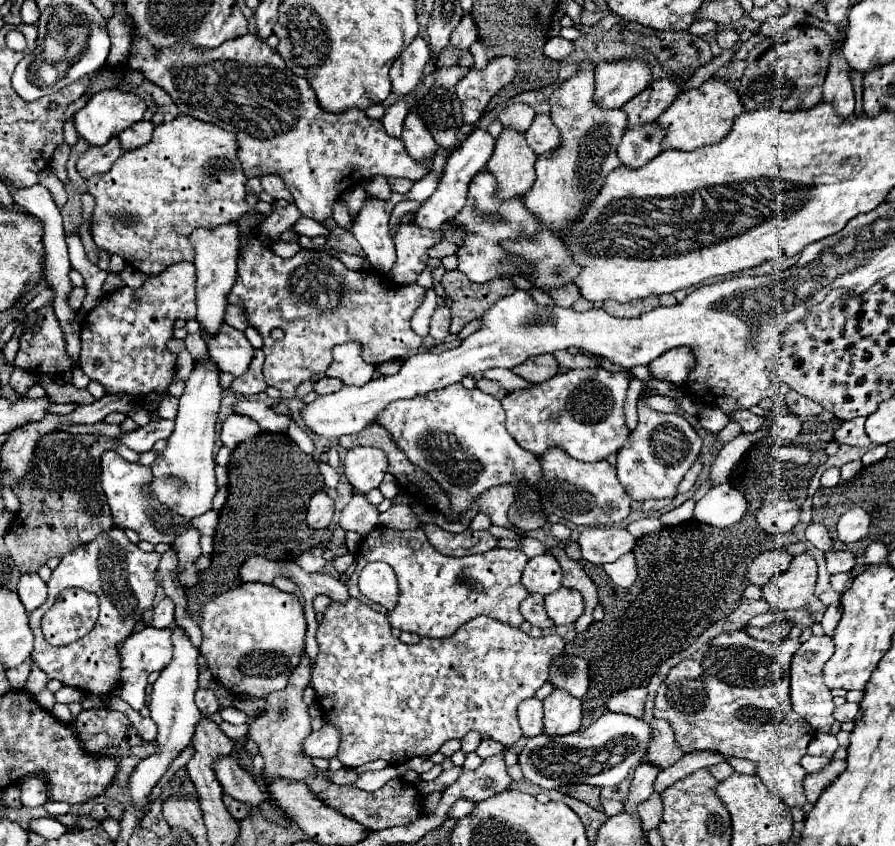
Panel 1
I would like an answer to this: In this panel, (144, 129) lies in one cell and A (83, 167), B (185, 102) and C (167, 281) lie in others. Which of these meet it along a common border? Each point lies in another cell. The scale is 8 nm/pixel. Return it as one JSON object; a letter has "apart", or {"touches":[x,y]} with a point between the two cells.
{"A":{"touches":[119,143]},"B":"apart","C":"apart"}

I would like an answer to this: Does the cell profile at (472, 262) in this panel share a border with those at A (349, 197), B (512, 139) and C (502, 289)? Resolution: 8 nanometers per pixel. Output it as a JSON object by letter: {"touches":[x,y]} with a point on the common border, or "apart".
{"A":"apart","B":{"touches":[497,187]},"C":{"touches":[473,281]}}

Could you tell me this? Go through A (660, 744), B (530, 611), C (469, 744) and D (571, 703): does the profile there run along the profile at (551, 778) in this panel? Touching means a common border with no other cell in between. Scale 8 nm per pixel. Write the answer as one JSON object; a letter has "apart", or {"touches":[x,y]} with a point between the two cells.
{"A":{"touches":[650,742]},"B":"apart","C":"apart","D":{"touches":[561,734]}}

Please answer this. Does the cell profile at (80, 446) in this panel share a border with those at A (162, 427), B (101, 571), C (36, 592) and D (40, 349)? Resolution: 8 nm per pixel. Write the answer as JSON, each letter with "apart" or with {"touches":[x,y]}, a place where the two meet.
{"A":{"touches":[127,446]},"B":{"touches":[88,542]},"C":{"touches":[29,573]},"D":"apart"}

